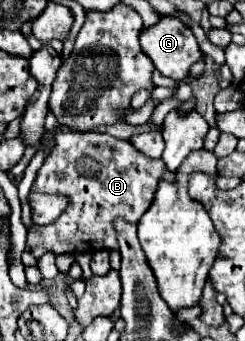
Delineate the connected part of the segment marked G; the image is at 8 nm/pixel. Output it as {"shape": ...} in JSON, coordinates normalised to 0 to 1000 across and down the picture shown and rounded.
{"shape":[[[657,47],[657,59],[624,76],[600,76],[576,88],[567,100],[567,123],[576,123],[576,141],[584,152],[616,170],[616,182],[633,188],[633,199],[682,223],[682,229],[706,229],[714,240],[747,235],[780,199],[788,182],[820,176],[829,170],[829,152],[780,94],[771,76],[755,76],[731,53],[714,47]]]}

